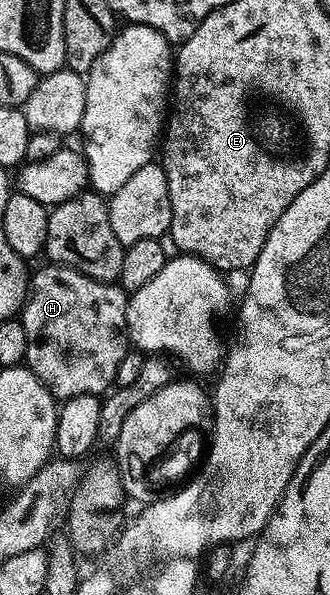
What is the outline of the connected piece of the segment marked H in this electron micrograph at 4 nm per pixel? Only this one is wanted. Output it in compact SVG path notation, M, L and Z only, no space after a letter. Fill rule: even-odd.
M54 262L44 263L44 268L39 268L30 273L29 287L27 289L27 300L23 304L21 319L25 326L25 354L27 359L25 361L26 367L30 368L33 374L37 374L37 378L43 385L48 388L50 392L55 395L56 401L62 402L65 400L72 400L78 396L97 396L102 397L115 384L115 375L117 368L121 364L121 360L125 358L129 351L129 337L127 334L127 301L129 299L128 293L124 292L119 287L118 283L112 282L106 284L100 280L89 278L85 274L81 274L72 268L64 268L62 264Z

